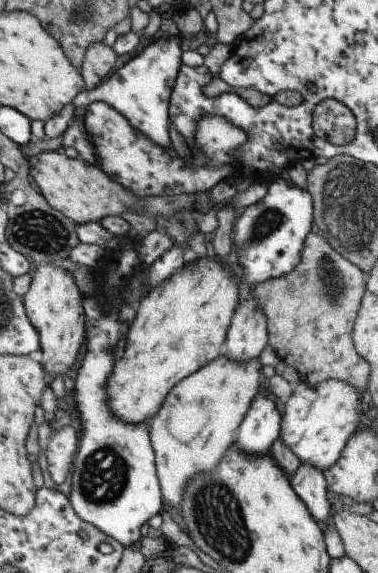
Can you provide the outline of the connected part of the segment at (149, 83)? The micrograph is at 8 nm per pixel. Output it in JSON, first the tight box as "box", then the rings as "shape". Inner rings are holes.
{"box":[72,34,184,149],"shape":[[[158,34],[136,57],[122,65],[113,75],[108,76],[102,85],[79,93],[72,103],[74,111],[86,111],[94,102],[108,103],[120,115],[128,119],[135,132],[146,135],[154,145],[164,149],[170,147],[170,96],[182,63],[181,43],[184,35]]]}

